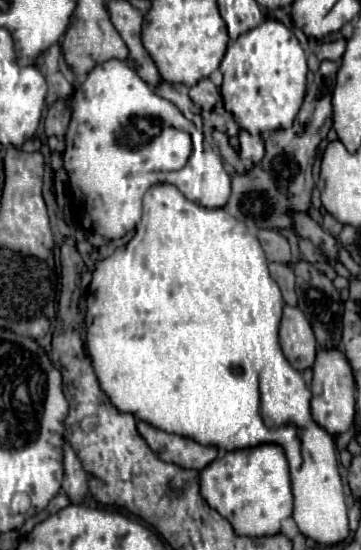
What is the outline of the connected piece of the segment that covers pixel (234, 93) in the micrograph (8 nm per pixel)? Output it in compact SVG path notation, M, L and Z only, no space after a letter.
M268 17L256 29L242 33L228 47L220 71L224 73L224 107L234 115L236 123L242 129L256 135L292 127L292 121L306 94L308 63L302 45L288 27L284 27L277 19Z

